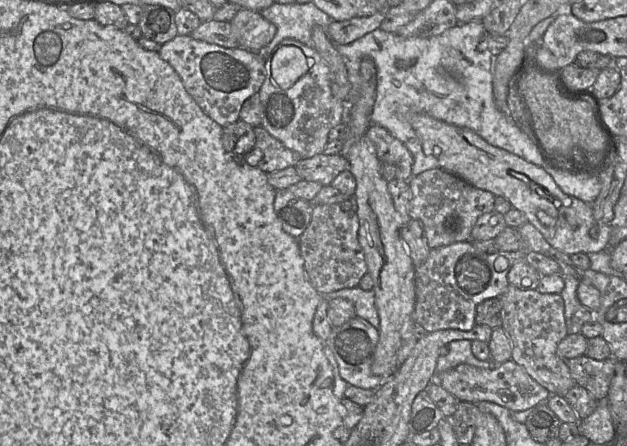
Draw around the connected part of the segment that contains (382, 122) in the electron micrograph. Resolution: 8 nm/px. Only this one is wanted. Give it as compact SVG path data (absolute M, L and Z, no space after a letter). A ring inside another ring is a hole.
M481 20L458 23L442 34L429 38L405 38L377 28L349 44L335 44L335 48L345 62L352 85L361 86L362 59L373 59L376 66L376 99L371 125L385 128L410 151L414 158L412 177L439 167L435 157L425 155L417 133L408 122L408 115L423 113L448 124L468 128L489 144L542 167L565 194L591 204L601 190L599 174L570 173L552 168L544 161L526 130L497 108L492 85L494 57L488 50L478 50L485 35Z

